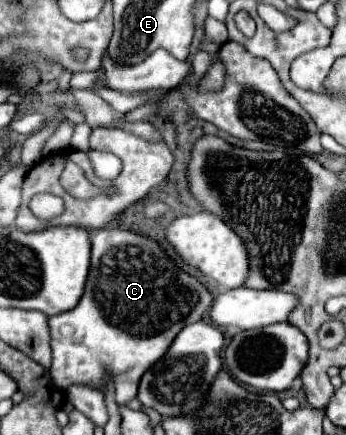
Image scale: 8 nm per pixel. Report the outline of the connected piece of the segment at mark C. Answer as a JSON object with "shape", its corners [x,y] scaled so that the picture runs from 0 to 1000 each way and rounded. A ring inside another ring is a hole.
{"shape":[[[301,524],[266,547],[266,611],[249,648],[249,671],[231,699],[208,717],[150,726],[150,841],[145,864],[156,887],[191,897],[202,883],[254,883],[283,897],[301,892],[301,864],[318,851],[329,860],[335,924],[364,929],[387,915],[387,892],[399,892],[405,869],[486,809],[503,772],[549,740],[572,740],[595,726],[613,699],[613,676],[561,634],[538,630],[480,575],[439,547],[410,543],[387,529]]]}

